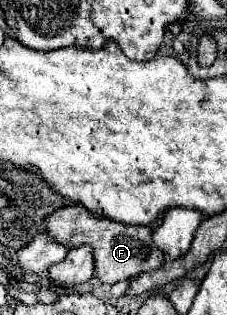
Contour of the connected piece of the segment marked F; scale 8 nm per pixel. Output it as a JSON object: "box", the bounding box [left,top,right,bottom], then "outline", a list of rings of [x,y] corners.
{"box":[45,204,164,284],"outline":[[[71,204],[65,208],[59,208],[45,220],[47,232],[61,244],[69,244],[71,248],[81,244],[93,246],[95,256],[95,274],[103,284],[115,284],[119,280],[129,280],[133,276],[139,276],[141,272],[149,272],[159,268],[164,260],[162,253],[151,240],[153,230],[149,226],[127,226],[115,220],[109,220],[99,214],[91,214],[87,208],[79,204]]]}

